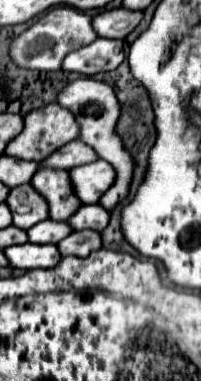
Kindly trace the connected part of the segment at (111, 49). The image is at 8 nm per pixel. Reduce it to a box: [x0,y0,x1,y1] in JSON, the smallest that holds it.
[61,39,123,75]

